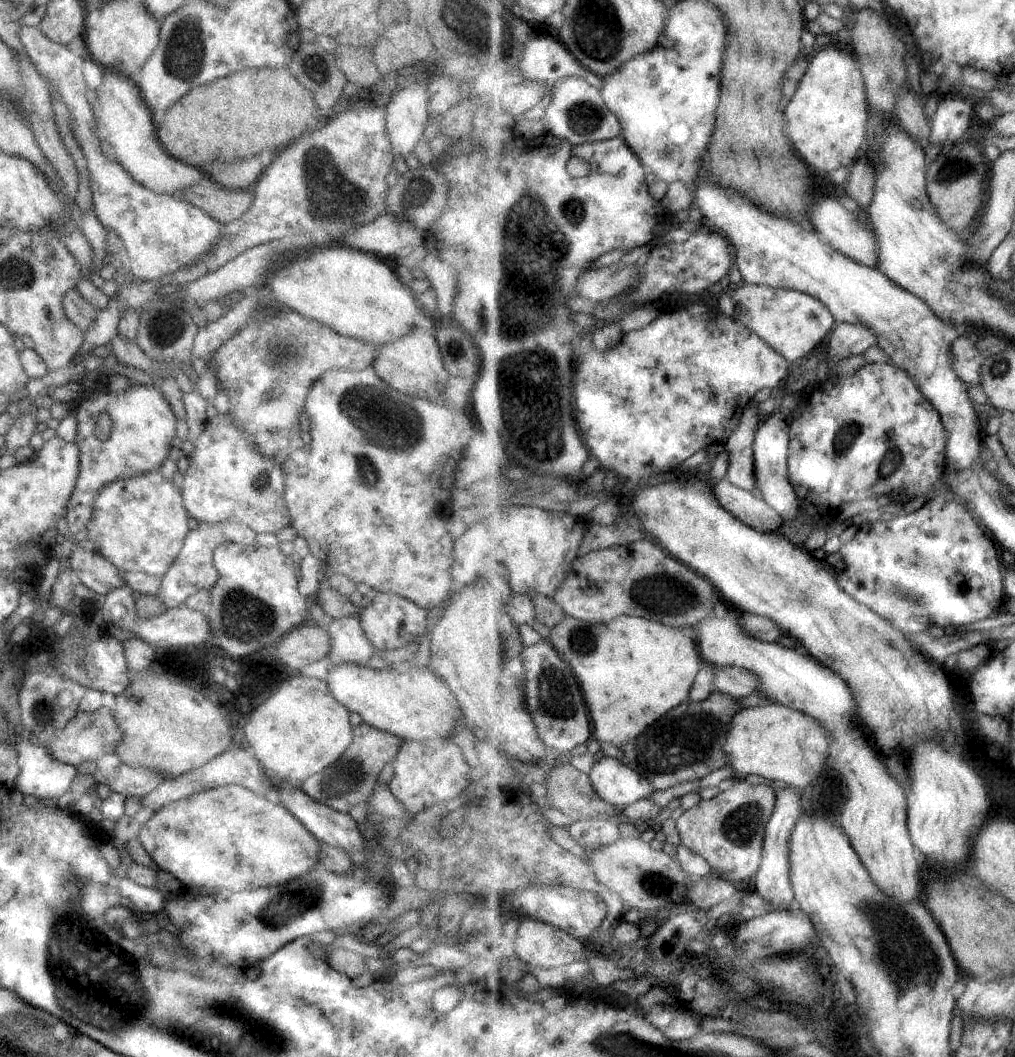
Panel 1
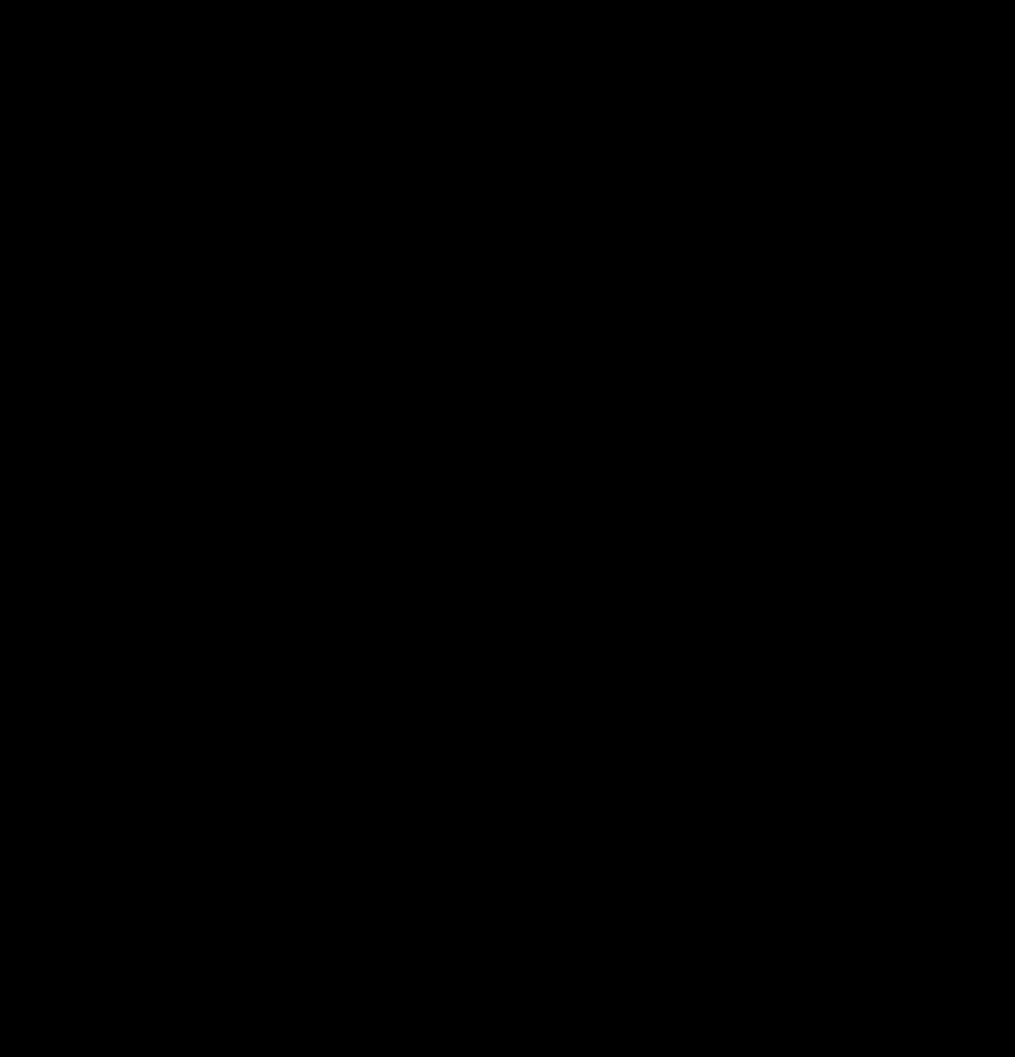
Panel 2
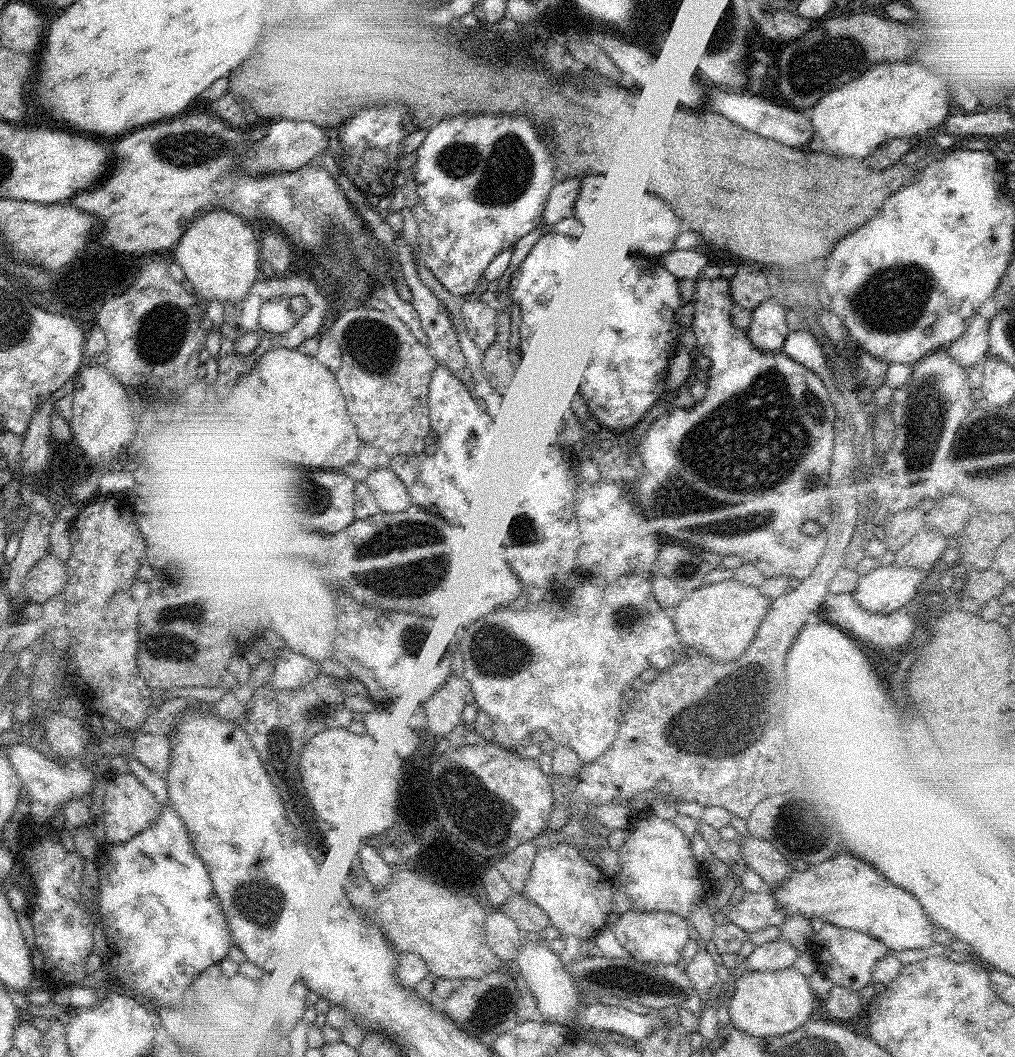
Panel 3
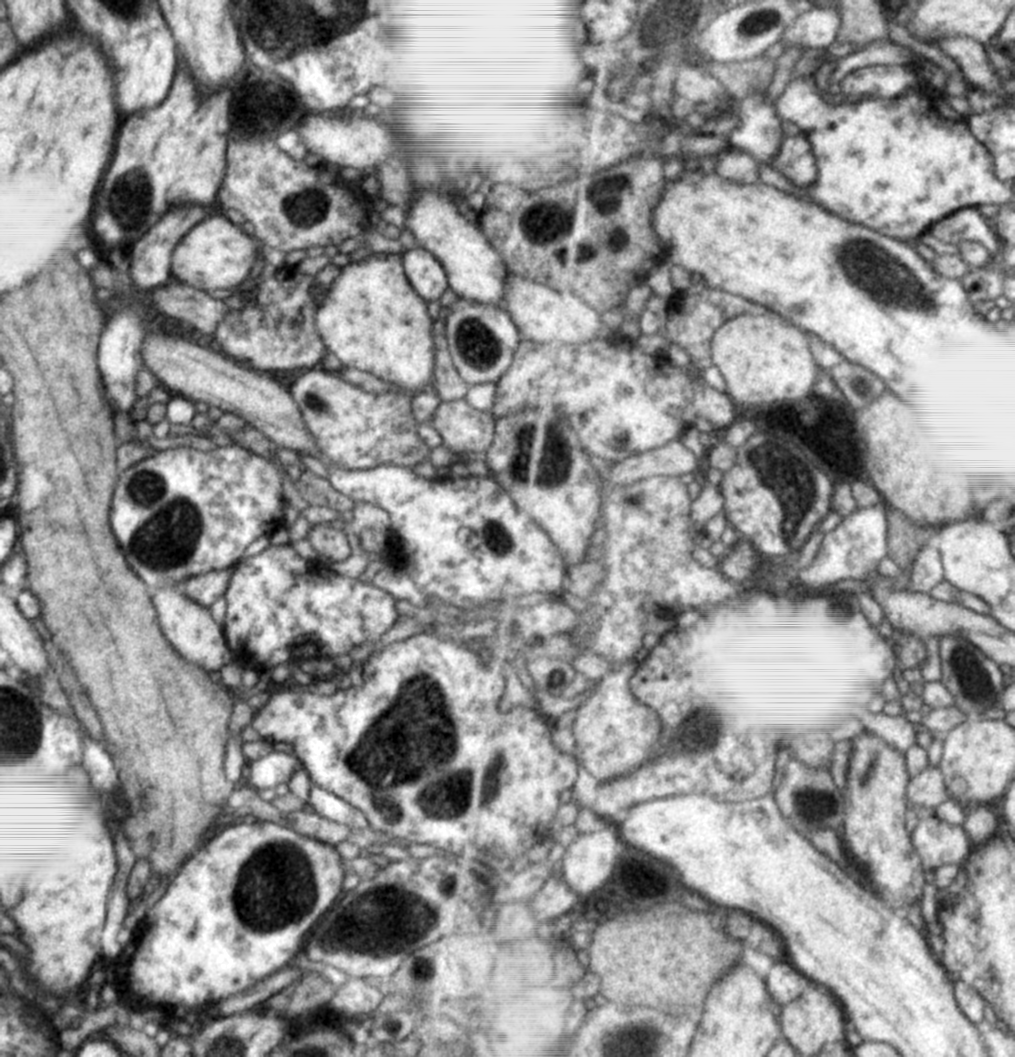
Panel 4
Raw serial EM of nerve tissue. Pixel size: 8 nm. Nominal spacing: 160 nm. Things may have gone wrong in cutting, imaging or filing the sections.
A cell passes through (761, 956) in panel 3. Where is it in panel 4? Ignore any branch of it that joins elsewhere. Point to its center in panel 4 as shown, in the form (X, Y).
(928, 790)

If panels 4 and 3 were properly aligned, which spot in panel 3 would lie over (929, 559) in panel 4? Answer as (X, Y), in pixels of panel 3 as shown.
(564, 955)

